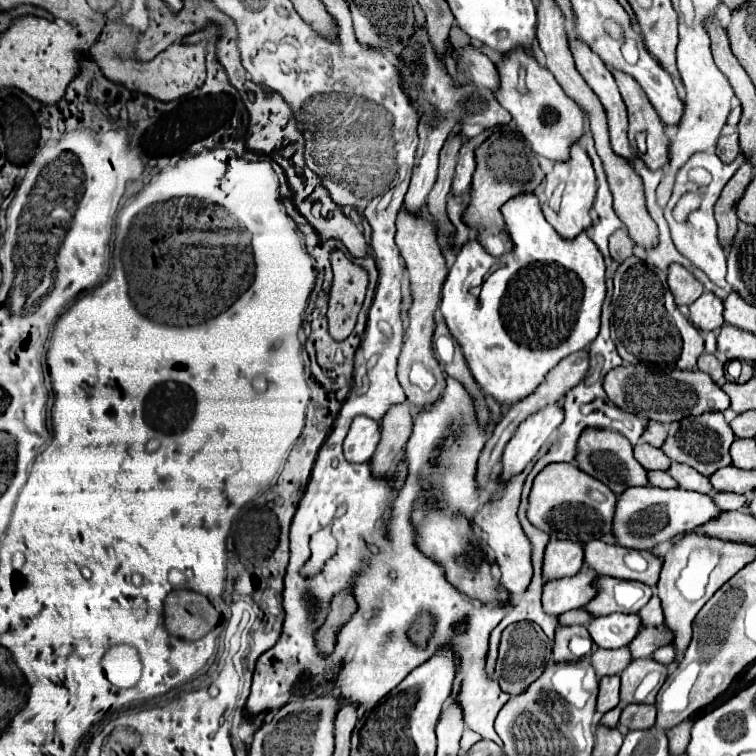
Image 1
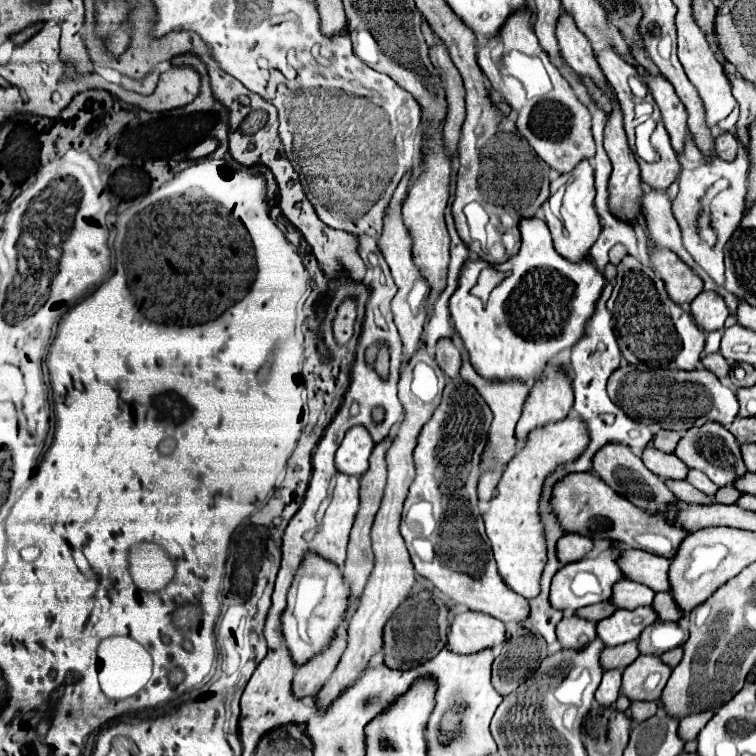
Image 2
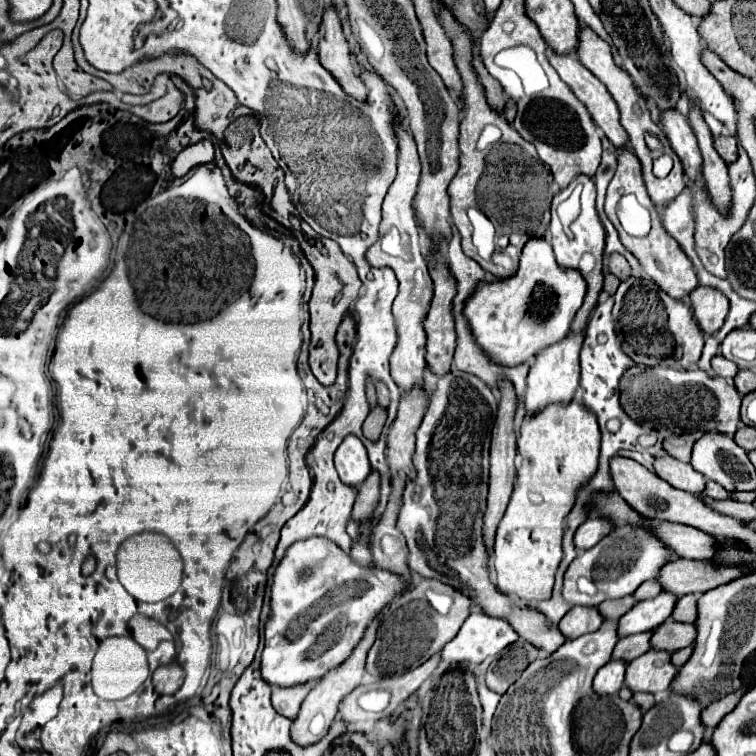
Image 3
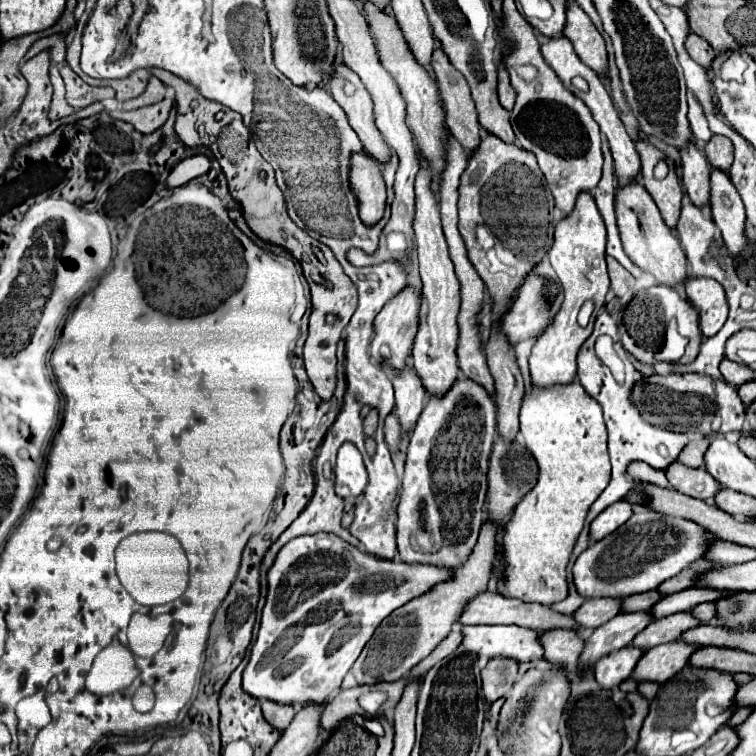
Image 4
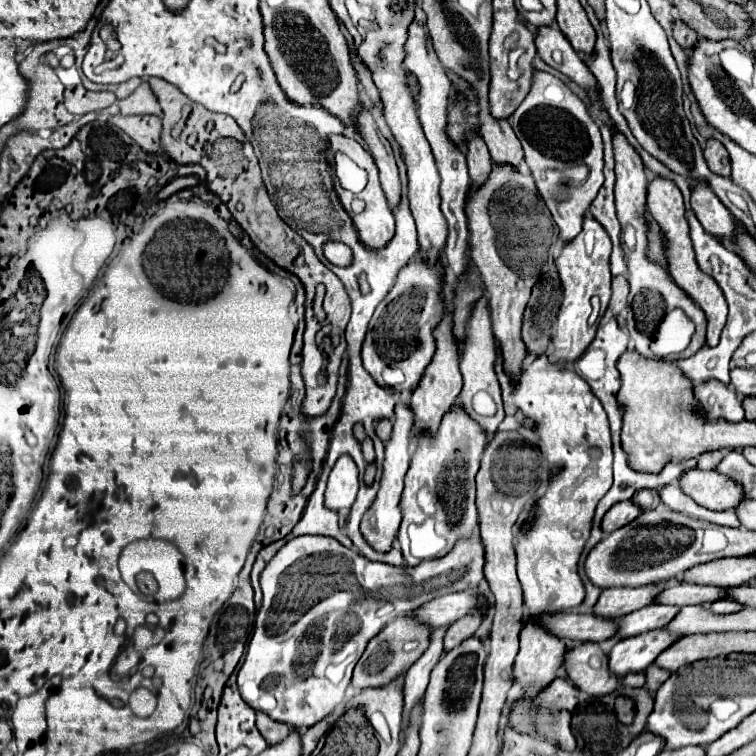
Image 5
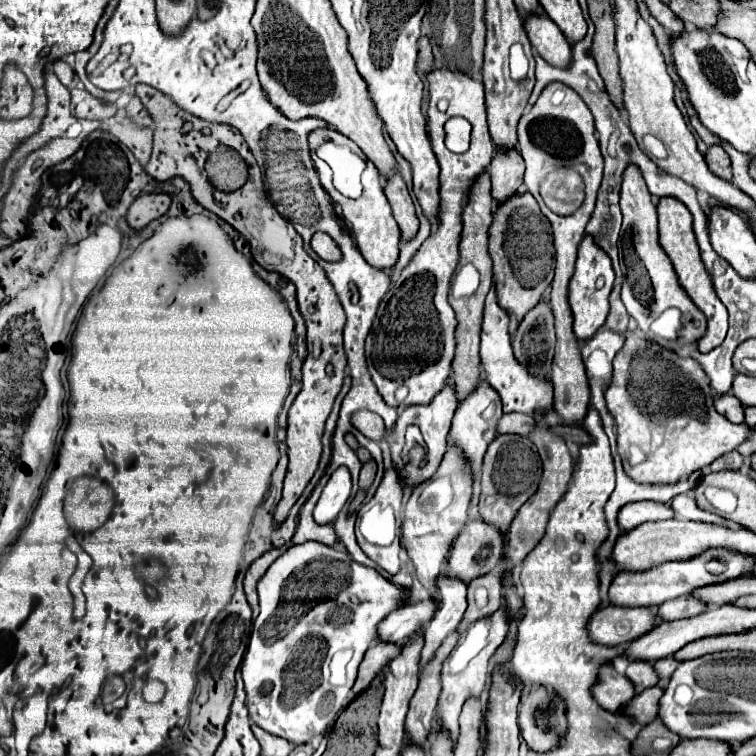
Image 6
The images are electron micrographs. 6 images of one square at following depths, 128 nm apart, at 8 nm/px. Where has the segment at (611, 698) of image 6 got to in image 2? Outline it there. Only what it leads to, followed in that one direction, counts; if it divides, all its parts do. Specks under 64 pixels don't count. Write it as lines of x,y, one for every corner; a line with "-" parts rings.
458,378
448,380
440,406
418,436
414,450
416,478
404,504
402,536
408,548
412,538
428,538
434,544
436,556
432,562
424,562
418,556
412,556
412,562
416,572
430,580
454,604
494,616
504,624
520,624
524,616
528,616
528,600
502,582
476,496
476,484
482,472
478,458
486,446
490,422
492,412
484,400
476,396
474,388

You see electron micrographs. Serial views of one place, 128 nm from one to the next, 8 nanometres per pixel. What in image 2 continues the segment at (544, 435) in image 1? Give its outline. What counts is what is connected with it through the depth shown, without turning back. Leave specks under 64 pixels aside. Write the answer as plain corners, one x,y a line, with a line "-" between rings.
552,368
544,380
538,380
524,404
524,412
516,424
516,440
524,444
528,434
552,422
560,422
572,408
572,384
566,374

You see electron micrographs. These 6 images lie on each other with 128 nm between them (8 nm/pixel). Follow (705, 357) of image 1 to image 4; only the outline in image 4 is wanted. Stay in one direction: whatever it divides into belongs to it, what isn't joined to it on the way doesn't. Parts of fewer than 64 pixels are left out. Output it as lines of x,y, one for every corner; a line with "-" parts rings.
726,358
720,362
720,372
722,372
722,378
736,388
748,380
754,380
754,372
750,368
744,368
742,364
736,364

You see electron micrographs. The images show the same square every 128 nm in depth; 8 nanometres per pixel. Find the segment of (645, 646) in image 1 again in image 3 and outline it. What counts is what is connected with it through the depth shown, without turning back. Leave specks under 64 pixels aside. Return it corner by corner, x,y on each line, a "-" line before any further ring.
666,620
658,628
654,628
652,638
650,638
650,646
654,650
676,652
676,650
680,650
684,646
690,646
694,638
696,638
694,624
680,624
680,622

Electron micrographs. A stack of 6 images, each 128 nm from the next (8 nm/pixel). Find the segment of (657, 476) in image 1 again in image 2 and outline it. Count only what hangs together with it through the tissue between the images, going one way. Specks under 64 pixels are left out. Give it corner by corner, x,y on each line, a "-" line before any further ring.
664,480
664,484
682,502
696,502
696,504
710,504
712,502
712,498
702,496
702,492
692,488
686,480

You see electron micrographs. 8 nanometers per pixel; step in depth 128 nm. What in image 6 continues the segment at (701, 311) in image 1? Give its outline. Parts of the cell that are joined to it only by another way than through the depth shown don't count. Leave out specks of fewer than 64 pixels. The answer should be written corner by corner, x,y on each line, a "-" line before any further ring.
662,196
658,200
658,232
660,232
660,246
664,248
664,252
668,254
668,258
672,260
672,266
676,270
676,276
682,284
682,288
688,292
688,296
692,298
692,302
706,314
708,318
708,330
702,336
702,340
698,342
698,350
700,352
710,352
716,346
720,346
724,342
726,336
726,328
728,328
728,312
722,304
722,300
716,296
710,276
700,260
700,250
692,232
692,214
688,212
688,208
674,196

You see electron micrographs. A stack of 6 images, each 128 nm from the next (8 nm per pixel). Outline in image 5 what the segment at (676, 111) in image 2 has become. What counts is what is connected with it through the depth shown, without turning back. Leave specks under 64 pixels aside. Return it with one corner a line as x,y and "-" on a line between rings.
704,180
694,184
692,196
690,196
690,206
692,206
694,214
698,216
698,220
702,222
702,226
710,234
732,240
734,216
728,212
728,208
724,208
724,204
720,204
720,200
712,192
710,184
706,184

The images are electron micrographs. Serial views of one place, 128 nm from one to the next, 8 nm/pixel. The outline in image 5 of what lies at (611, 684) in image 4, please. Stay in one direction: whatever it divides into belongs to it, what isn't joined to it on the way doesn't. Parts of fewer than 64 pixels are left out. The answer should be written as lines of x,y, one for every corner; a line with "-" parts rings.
664,628
620,640
608,654
608,670
618,678
632,672
644,672
674,640
678,640
678,636

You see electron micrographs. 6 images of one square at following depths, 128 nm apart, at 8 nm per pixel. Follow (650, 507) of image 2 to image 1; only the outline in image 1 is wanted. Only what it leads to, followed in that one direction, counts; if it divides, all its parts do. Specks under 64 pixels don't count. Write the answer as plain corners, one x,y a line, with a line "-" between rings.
586,428
578,442
576,442
576,466
586,474
604,482
614,494
620,494
628,486
646,486
646,470
636,462
632,456
632,444
614,430
600,430
600,428

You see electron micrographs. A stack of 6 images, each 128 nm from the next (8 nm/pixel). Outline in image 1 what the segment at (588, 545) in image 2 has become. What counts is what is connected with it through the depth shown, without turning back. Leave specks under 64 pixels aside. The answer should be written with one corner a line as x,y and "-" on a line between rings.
558,540
546,546
542,562
542,576
546,582
576,576
580,568
582,568
582,544

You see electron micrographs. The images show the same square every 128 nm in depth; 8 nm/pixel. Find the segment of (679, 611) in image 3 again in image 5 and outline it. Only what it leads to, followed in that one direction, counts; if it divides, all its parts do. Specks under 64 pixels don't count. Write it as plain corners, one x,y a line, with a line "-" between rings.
716,600
716,602
710,604
710,610
714,614
730,614
730,612
742,610
742,606
736,604
736,602
732,602
732,600

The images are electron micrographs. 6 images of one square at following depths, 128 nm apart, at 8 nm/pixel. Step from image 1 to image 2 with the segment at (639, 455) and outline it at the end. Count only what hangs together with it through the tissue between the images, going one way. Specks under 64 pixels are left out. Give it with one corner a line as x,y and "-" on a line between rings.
646,446
642,452
642,462
648,470
652,470
660,478
672,478
672,480
684,480
688,468
682,464
674,454
666,454
656,450
654,446

